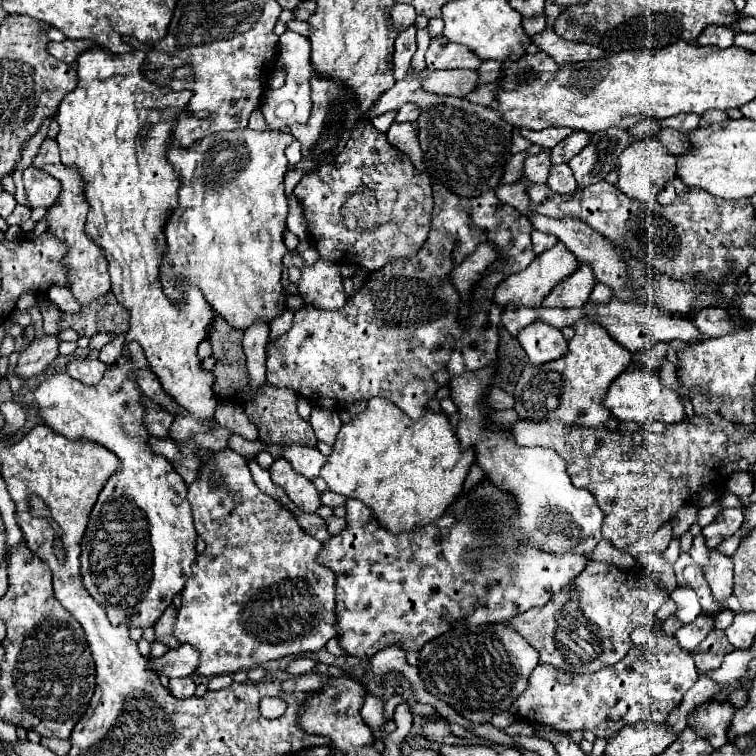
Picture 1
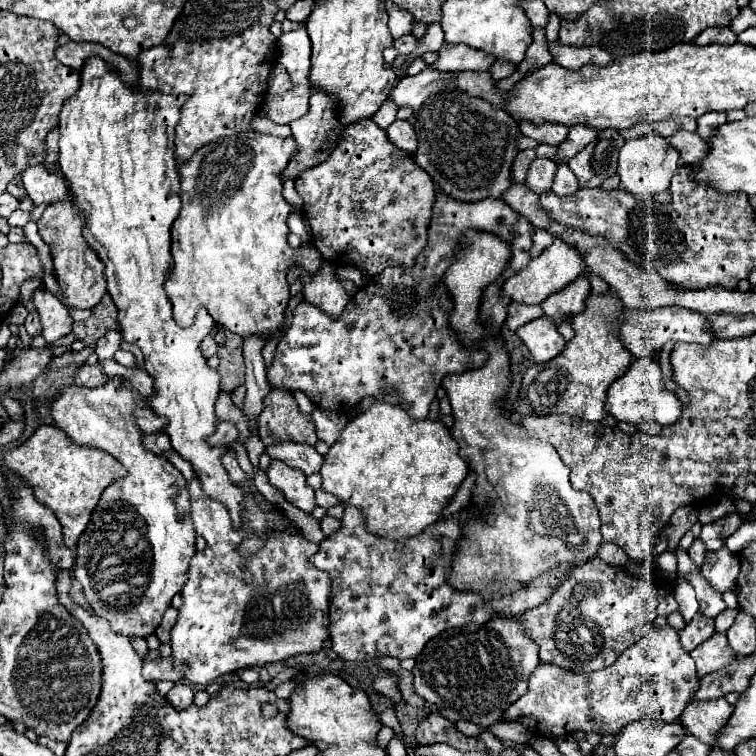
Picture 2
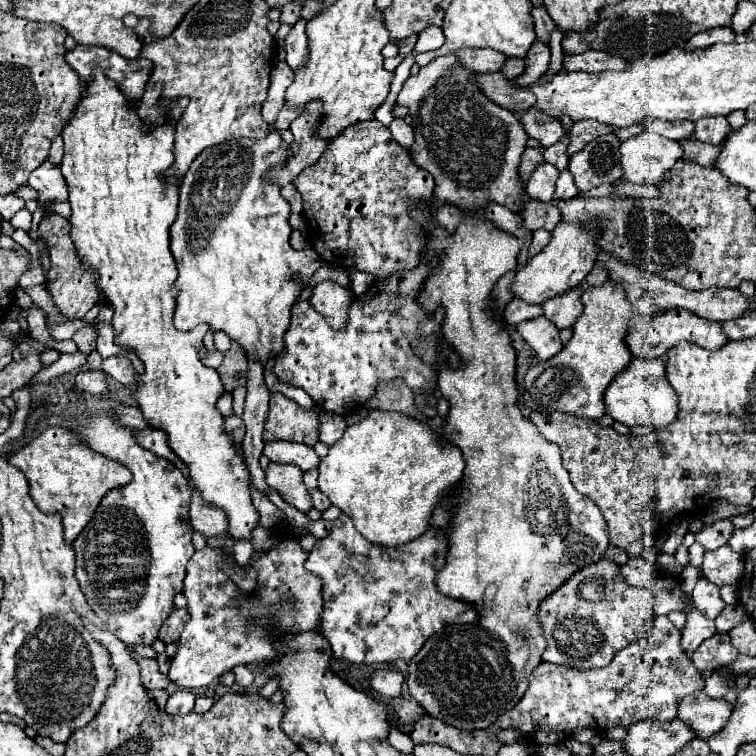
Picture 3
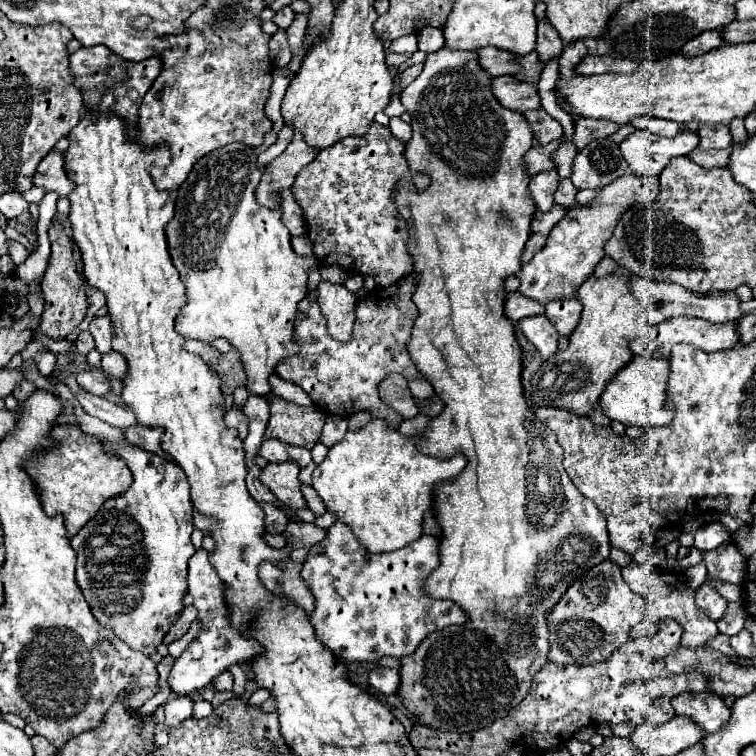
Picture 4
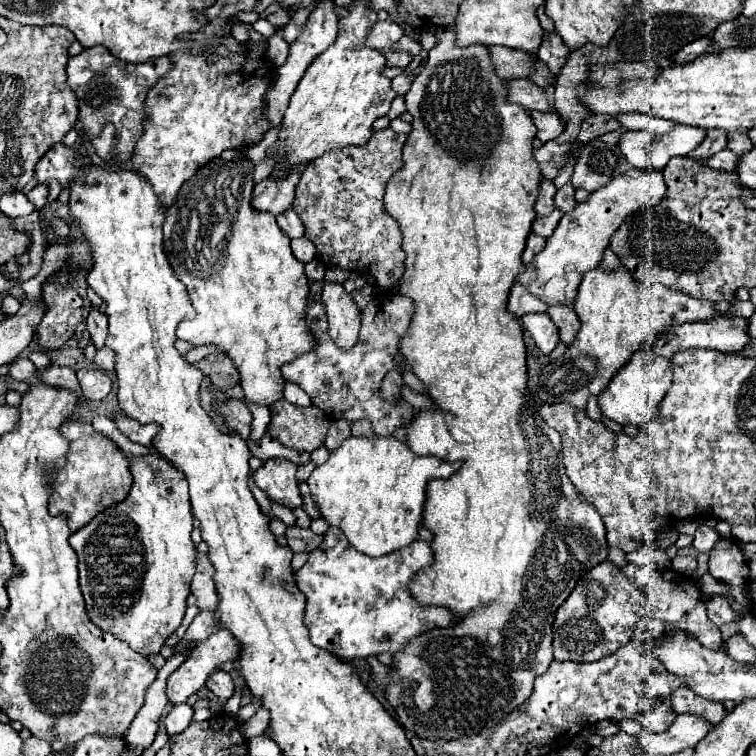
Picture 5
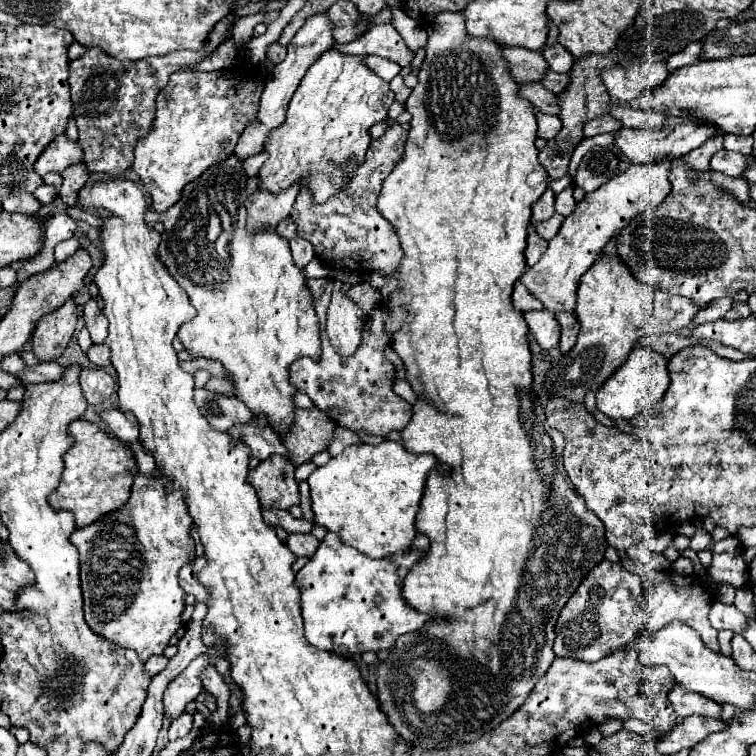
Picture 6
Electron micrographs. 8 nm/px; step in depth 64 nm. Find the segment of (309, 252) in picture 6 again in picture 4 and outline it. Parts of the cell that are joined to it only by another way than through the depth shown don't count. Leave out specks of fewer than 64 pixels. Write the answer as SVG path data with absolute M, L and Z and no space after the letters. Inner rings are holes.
M307 234L292 237L291 245L298 255L309 256L313 254L313 244Z

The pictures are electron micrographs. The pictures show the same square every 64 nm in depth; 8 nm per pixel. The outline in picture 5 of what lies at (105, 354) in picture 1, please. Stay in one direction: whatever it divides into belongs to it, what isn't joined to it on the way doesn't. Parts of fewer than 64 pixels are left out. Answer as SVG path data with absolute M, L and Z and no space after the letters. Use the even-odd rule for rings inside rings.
M92 308L88 312L88 318L86 318L86 330L90 332L90 338L92 338L94 346L102 348L104 340L108 336L108 318L106 318L106 314L102 314L100 310Z

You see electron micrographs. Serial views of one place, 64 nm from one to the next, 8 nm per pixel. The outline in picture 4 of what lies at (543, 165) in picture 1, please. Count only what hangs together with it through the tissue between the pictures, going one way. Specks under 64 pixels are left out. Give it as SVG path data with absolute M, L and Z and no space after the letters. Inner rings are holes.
M550 170L550 172L542 172L542 174L536 174L530 182L530 194L534 196L534 202L538 206L538 210L546 212L550 210L550 206L554 204L554 190L558 188L558 174L556 170Z

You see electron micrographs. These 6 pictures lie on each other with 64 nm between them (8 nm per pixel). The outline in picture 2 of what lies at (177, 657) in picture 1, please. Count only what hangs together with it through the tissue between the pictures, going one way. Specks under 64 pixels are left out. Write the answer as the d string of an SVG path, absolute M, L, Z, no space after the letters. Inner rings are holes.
M156 658L156 660L142 660L144 666L144 678L148 682L160 682L160 680L168 680L168 682L180 682L182 680L182 670L172 666L172 658Z

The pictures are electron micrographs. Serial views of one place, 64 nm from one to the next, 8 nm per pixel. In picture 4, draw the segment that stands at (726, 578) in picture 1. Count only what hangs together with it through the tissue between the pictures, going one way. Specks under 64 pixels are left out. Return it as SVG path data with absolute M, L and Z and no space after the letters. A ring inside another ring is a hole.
M724 542L716 550L704 554L704 564L708 568L708 576L718 578L730 584L742 584L746 576L746 558L738 552L736 542Z

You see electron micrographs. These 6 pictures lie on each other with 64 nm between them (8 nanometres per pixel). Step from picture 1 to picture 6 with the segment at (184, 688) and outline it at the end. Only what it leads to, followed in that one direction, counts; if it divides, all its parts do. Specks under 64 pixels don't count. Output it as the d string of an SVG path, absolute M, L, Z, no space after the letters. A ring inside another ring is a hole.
M184 712L178 720L170 722L170 726L168 726L168 738L170 738L170 742L178 740L178 738L184 738L190 730L192 730L192 716L188 712Z

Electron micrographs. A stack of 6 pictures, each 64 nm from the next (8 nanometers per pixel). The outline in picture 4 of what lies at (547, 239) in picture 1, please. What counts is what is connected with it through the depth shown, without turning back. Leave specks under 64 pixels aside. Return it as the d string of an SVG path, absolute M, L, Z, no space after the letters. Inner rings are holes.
M530 234L528 242L526 242L526 250L524 250L524 254L522 254L522 264L528 264L528 262L532 260L532 256L534 256L538 250L544 248L544 244L546 244L546 236L542 236L542 234Z

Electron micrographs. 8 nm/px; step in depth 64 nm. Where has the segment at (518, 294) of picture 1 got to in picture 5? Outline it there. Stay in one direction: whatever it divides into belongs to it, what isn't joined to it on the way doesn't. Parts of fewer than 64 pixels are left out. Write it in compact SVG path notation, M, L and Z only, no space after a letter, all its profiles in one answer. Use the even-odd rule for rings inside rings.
M630 168L626 174L620 174L616 178L612 178L606 186L598 188L596 192L590 194L590 198L582 204L576 204L576 208L568 214L562 216L558 228L554 230L554 234L546 240L546 248L534 258L534 262L526 268L524 274L520 274L516 280L534 296L538 296L542 302L546 302L548 306L572 306L576 300L576 290L580 286L582 276L592 270L594 266L600 264L602 254L606 250L606 246L610 244L612 234L618 230L618 226L626 220L626 216L634 214L640 208L654 208L666 194L666 182L662 178L662 172L658 170L634 170Z

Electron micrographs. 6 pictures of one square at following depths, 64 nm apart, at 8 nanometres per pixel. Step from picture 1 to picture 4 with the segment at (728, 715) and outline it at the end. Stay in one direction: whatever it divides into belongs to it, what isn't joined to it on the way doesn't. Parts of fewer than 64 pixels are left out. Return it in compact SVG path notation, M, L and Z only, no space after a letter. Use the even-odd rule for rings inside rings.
M686 692L674 696L672 702L676 714L690 716L706 734L714 734L730 718L730 708L722 698L708 692Z

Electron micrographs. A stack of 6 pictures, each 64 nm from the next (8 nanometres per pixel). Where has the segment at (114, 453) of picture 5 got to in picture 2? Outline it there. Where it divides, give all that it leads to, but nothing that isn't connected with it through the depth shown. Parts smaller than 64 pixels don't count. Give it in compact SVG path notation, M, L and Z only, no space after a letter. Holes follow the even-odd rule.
M40 426L32 438L24 444L4 452L4 466L22 476L34 490L34 498L50 508L58 516L64 528L64 544L76 552L76 542L90 522L90 514L96 508L100 494L114 480L126 476L126 468L110 454L72 442L56 426Z

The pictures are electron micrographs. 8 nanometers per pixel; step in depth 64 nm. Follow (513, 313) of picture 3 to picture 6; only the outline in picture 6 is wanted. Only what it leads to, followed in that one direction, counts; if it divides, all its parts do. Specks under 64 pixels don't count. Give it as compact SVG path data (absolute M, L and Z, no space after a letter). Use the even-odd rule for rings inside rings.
M518 280L514 284L514 292L512 292L512 302L514 302L514 308L518 308L520 312L528 312L528 310L542 310L542 302L538 298L534 298L528 288Z

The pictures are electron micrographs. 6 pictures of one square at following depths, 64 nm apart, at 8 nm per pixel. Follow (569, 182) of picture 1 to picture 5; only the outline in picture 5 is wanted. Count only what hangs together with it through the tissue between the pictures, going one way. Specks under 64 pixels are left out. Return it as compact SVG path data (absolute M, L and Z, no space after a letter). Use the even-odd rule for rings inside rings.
M572 184L562 186L562 188L556 192L554 202L556 202L556 208L558 208L558 210L570 212L570 210L576 206L576 200L574 200L574 186L572 186Z

